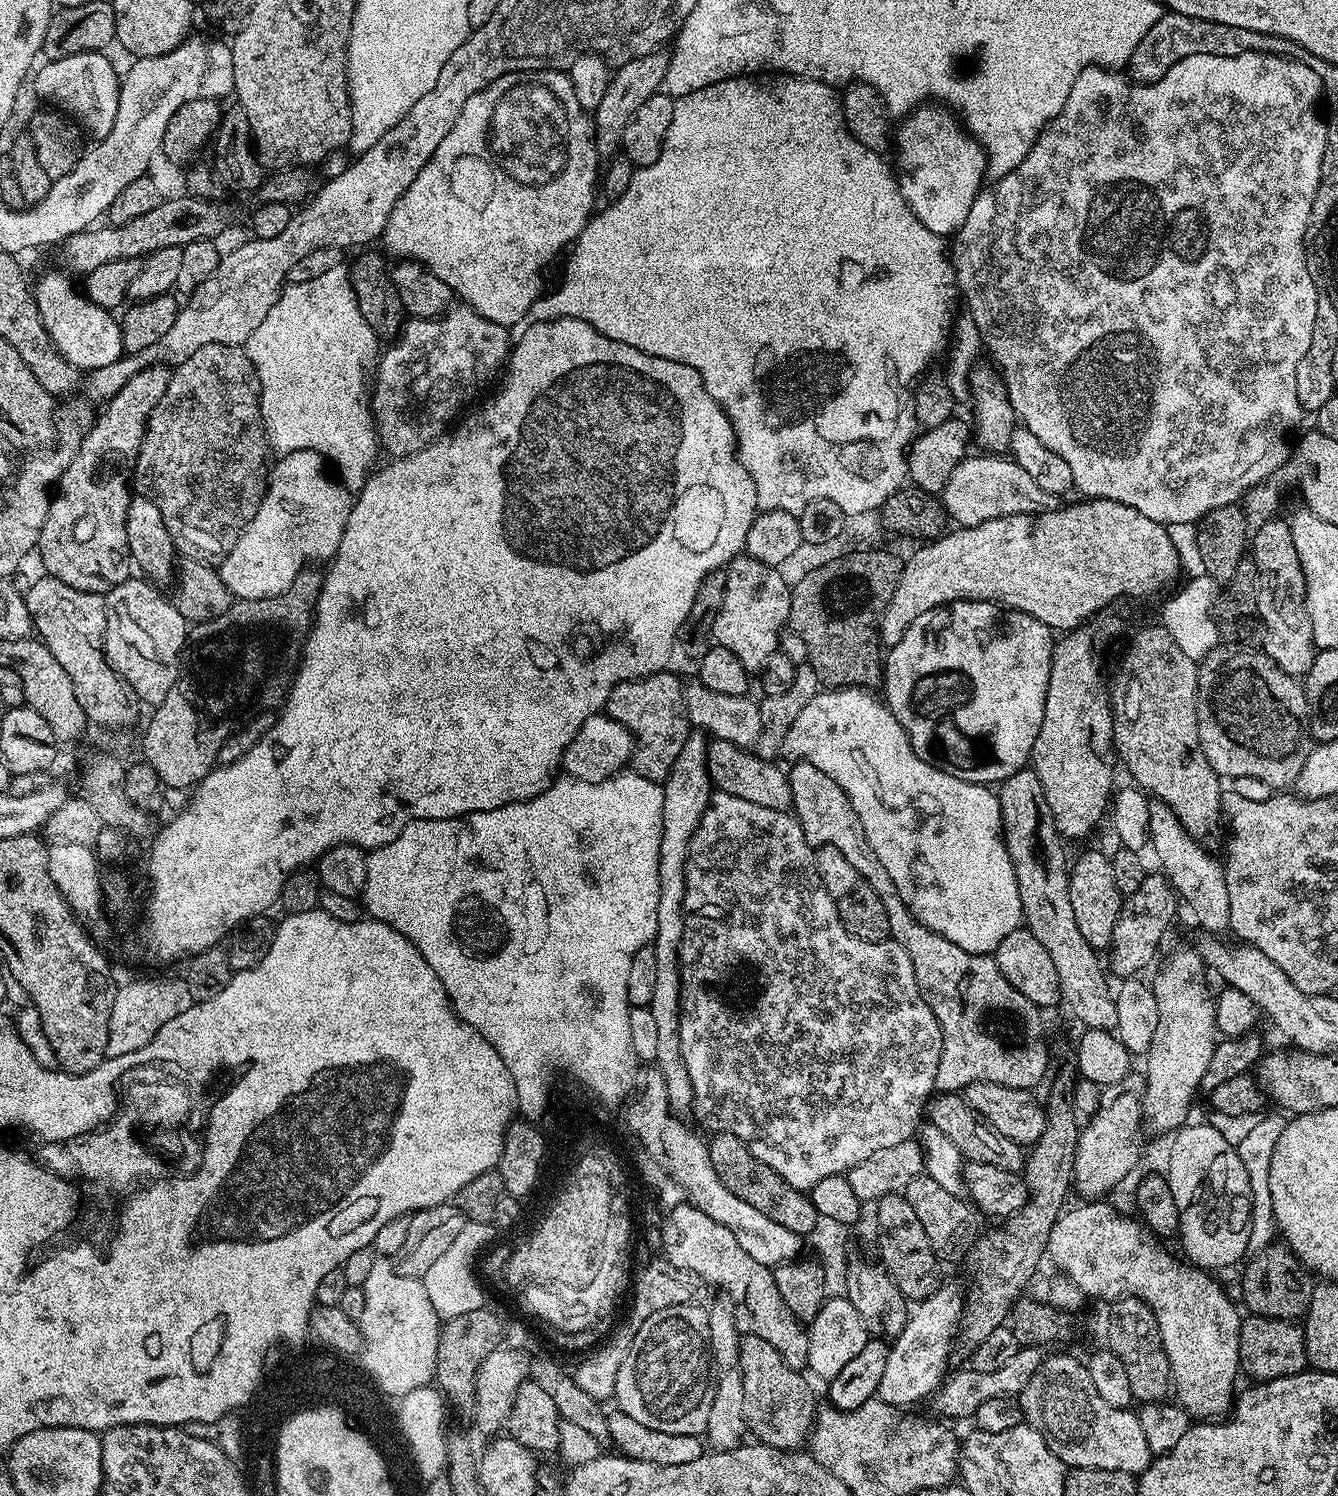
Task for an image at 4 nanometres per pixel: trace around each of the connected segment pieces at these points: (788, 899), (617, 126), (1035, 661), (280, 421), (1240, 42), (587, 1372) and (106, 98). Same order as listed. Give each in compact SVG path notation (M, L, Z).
M719 790L713 791L708 799L706 810L702 814L702 822L698 822L698 830L694 830L694 838L690 838L690 850L688 851L688 861L686 862L686 894L684 895L684 933L680 943L680 959L678 961L680 969L680 991L682 999L680 1002L680 1050L682 1052L682 1062L686 1066L686 1074L690 1076L690 1086L692 1087L692 1107L691 1115L696 1115L696 1120L704 1128L709 1128L709 1133L729 1132L734 1134L770 1170L774 1170L790 1186L801 1190L811 1190L822 1178L830 1178L847 1174L851 1168L858 1166L858 1162L866 1162L878 1150L886 1150L890 1146L898 1146L898 1142L913 1139L917 1135L922 1124L922 1117L928 1107L928 1101L936 1092L936 1075L938 1074L938 1062L942 1058L942 1030L938 1018L934 1018L932 1007L922 998L918 990L918 982L914 978L914 970L910 954L898 946L894 939L887 940L863 940L854 938L842 926L840 921L840 909L837 901L832 899L830 894L823 888L822 878L816 872L816 852L806 842L806 834L802 834L802 826L799 820L791 811L779 812L770 810L766 806L758 806L754 802L746 802L746 798L738 798L734 794L726 794Z
M657 50L621 64L612 72L610 82L606 86L606 94L594 109L594 139L596 153L601 161L609 161L621 151L626 126L638 114L642 102L661 91L666 78L668 58L667 51Z
M989 600L943 604L914 618L914 626L887 649L882 664L883 703L906 730L918 758L971 784L999 785L1032 759L1034 738L1038 738L1046 706L1053 643L1053 629L1025 612L1013 612Z
M341 263L310 282L288 284L246 345L258 374L260 413L271 451L317 452L352 494L364 489L378 453L370 407L370 369L378 356L376 343L376 332L362 318L348 268Z
M1165 11L1164 16L1150 30L1146 30L1148 40L1142 38L1144 44L1138 42L1140 52L1136 53L1136 60L1132 60L1132 68L1136 68L1136 76L1144 76L1144 80L1157 80L1170 70L1182 58L1190 58L1190 54L1218 54L1219 56L1237 56L1243 52L1275 52L1277 54L1288 54L1293 51L1294 45L1289 40L1283 40L1277 36L1258 34L1254 30L1242 30L1238 26L1222 26L1218 22L1206 22L1202 18L1190 18L1186 14Z
M652 1258L645 1264L648 1265L645 1268L644 1266L641 1267L638 1271L639 1296L636 1298L632 1320L624 1325L624 1328L621 1328L616 1336L612 1337L612 1343L608 1344L607 1349L604 1352L600 1352L595 1360L586 1362L581 1359L577 1363L577 1368L574 1368L578 1386L586 1394L590 1394L590 1398L595 1400L607 1401L607 1396L609 1399L615 1393L616 1383L618 1382L618 1370L621 1369L622 1362L626 1360L626 1356L630 1354L630 1346L634 1346L634 1338L638 1334L638 1330L642 1330L642 1322L646 1322L646 1318L650 1318L650 1314L654 1314L658 1310L666 1310L670 1306L700 1304L703 1301L702 1298L704 1291L706 1291L706 1285L702 1278L698 1278L698 1274L690 1274L690 1270L682 1270L663 1258Z
M103 51L83 52L43 63L32 78L35 90L101 140L113 129L120 97L120 76Z

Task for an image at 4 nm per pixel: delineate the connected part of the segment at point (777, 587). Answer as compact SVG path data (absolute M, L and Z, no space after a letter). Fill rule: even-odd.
M747 554L735 556L726 565L726 598L722 598L722 610L718 610L718 618L714 618L712 639L719 647L730 650L730 654L734 654L734 658L738 658L738 662L752 674L759 673L768 659L778 651L780 633L785 631L788 624L792 589L789 581L784 581L782 573L780 568L766 566Z

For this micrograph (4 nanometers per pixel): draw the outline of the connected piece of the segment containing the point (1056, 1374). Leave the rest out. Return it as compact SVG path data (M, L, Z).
M1072 1356L1047 1357L1018 1399L1025 1421L1046 1438L1046 1446L1068 1468L1122 1470L1136 1476L1145 1472L1154 1459L1142 1435L1139 1415L1102 1402L1090 1382L1087 1367Z

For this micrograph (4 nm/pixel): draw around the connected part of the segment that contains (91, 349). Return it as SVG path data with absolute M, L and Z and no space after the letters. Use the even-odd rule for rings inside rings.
M48 274L42 277L37 284L34 284L34 295L42 326L48 332L49 338L52 339L52 345L60 352L62 359L66 363L72 364L77 370L91 370L102 366L110 366L125 355L122 334L120 333L120 320L117 317L112 317L115 315L109 309L90 302L83 291L76 289L75 292L72 289L73 277L68 274L63 275Z

